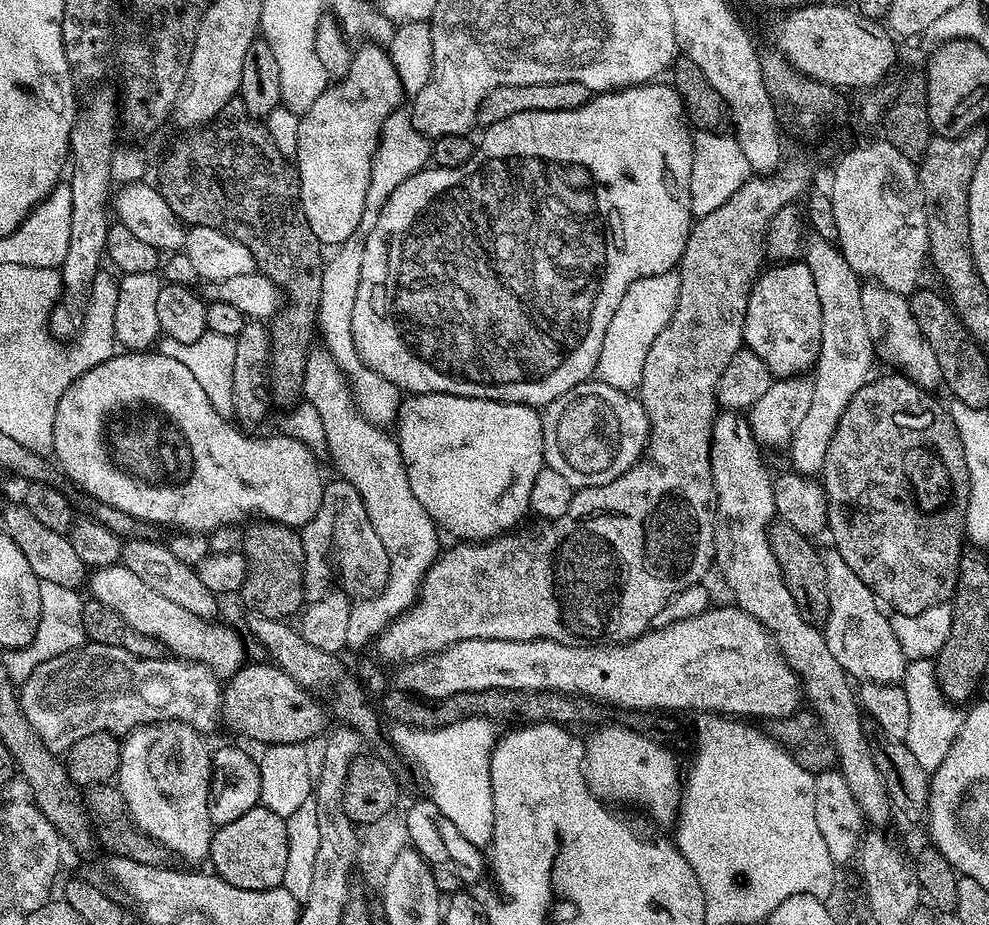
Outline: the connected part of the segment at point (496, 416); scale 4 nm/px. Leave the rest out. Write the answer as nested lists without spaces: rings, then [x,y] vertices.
[[[427,392],[421,396],[412,394],[401,399],[400,414],[394,425],[394,435],[399,443],[400,453],[406,466],[406,478],[410,478],[410,490],[414,490],[414,498],[418,498],[418,502],[422,502],[422,510],[426,510],[426,514],[430,514],[433,522],[445,533],[447,533],[446,531],[453,532],[456,538],[464,542],[492,540],[496,536],[513,531],[523,521],[520,519],[524,515],[526,517],[529,515],[530,489],[534,486],[534,478],[538,478],[540,469],[545,467],[544,439],[542,438],[540,417],[541,413],[530,404],[507,404],[501,400],[483,400],[482,398],[455,396],[441,392]]]

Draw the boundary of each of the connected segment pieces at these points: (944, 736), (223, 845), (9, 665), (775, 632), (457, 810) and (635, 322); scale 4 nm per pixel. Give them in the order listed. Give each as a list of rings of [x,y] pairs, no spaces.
[[[933,659],[911,660],[905,665],[902,687],[907,694],[910,707],[909,729],[904,741],[914,758],[921,763],[922,768],[929,774],[942,764],[950,746],[956,740],[961,726],[956,724],[963,713],[943,695],[935,675],[935,661]]]
[[[262,806],[246,810],[246,814],[242,814],[242,818],[234,818],[234,822],[219,825],[212,833],[212,845],[208,851],[215,875],[230,882],[230,886],[238,886],[242,890],[281,887],[286,874],[287,825],[285,817]]]
[[[40,581],[40,597],[42,598],[42,610],[38,618],[38,630],[34,634],[34,638],[24,648],[14,648],[3,657],[2,662],[6,666],[8,676],[14,682],[23,682],[26,678],[30,678],[30,674],[34,674],[34,670],[42,662],[50,662],[50,658],[58,658],[58,654],[66,654],[70,650],[82,647],[86,643],[84,635],[84,606],[85,597],[80,597],[81,593],[77,589],[70,586],[58,586],[54,582]]]
[[[724,410],[717,415],[716,421],[712,423],[712,445],[710,446],[710,474],[716,510],[714,564],[717,569],[720,567],[721,578],[728,583],[729,590],[736,595],[735,607],[753,616],[767,632],[771,632],[776,648],[796,669],[803,695],[807,703],[808,700],[812,703],[809,704],[811,711],[815,712],[816,717],[823,722],[826,734],[830,734],[830,742],[834,742],[839,772],[850,786],[854,798],[857,799],[857,804],[863,812],[863,819],[869,825],[876,826],[879,825],[876,824],[879,820],[893,815],[892,804],[888,801],[882,774],[872,757],[873,749],[868,748],[868,740],[864,737],[865,721],[862,719],[862,709],[858,703],[857,693],[854,691],[853,681],[848,673],[842,670],[842,666],[838,666],[838,658],[830,654],[830,646],[826,646],[823,631],[817,625],[806,622],[806,618],[802,618],[800,607],[794,602],[794,594],[790,594],[790,586],[786,586],[786,578],[778,566],[778,558],[774,558],[774,550],[768,541],[768,529],[776,516],[772,497],[773,477],[768,476],[767,470],[764,469],[764,464],[760,461],[760,452],[762,453],[761,445],[757,444],[756,439],[753,438],[747,419],[739,411]]]
[[[466,718],[462,722],[454,722],[451,726],[442,726],[441,728],[409,728],[407,724],[393,723],[392,740],[396,743],[396,748],[408,760],[413,760],[420,767],[420,772],[424,775],[424,780],[428,783],[427,795],[438,806],[438,810],[442,814],[446,814],[446,818],[450,818],[450,822],[454,822],[454,826],[458,826],[458,831],[462,833],[462,838],[467,838],[468,841],[474,842],[474,846],[484,850],[491,845],[492,831],[494,830],[494,798],[492,797],[492,787],[490,786],[490,758],[492,751],[498,739],[497,725],[486,718]]]
[[[679,271],[663,272],[638,278],[622,294],[610,326],[606,326],[606,338],[602,338],[602,354],[598,354],[595,375],[606,386],[614,386],[629,394],[635,393],[642,382],[642,369],[646,367],[646,354],[654,346],[654,338],[666,330],[678,302],[680,289]]]

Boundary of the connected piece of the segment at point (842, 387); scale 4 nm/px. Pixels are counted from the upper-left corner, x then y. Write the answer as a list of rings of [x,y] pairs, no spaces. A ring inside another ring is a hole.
[[[813,235],[807,241],[802,262],[810,266],[810,275],[818,289],[818,306],[822,306],[822,342],[810,376],[810,410],[806,410],[806,418],[796,424],[790,451],[791,467],[802,476],[812,478],[823,469],[826,446],[830,446],[830,438],[834,436],[846,406],[850,406],[854,394],[858,394],[873,375],[874,345],[870,330],[866,330],[866,317],[862,314],[862,278],[852,269],[850,262],[846,262],[839,247]]]

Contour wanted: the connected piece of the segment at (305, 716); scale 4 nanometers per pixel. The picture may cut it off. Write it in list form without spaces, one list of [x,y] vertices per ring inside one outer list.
[[[271,662],[263,663],[245,663],[244,667],[227,677],[223,685],[222,716],[227,723],[228,720],[232,723],[233,730],[249,736],[252,740],[261,740],[261,745],[267,746],[304,744],[314,739],[324,727],[327,729],[330,716],[325,705],[303,685],[294,682],[290,674],[286,674]]]

